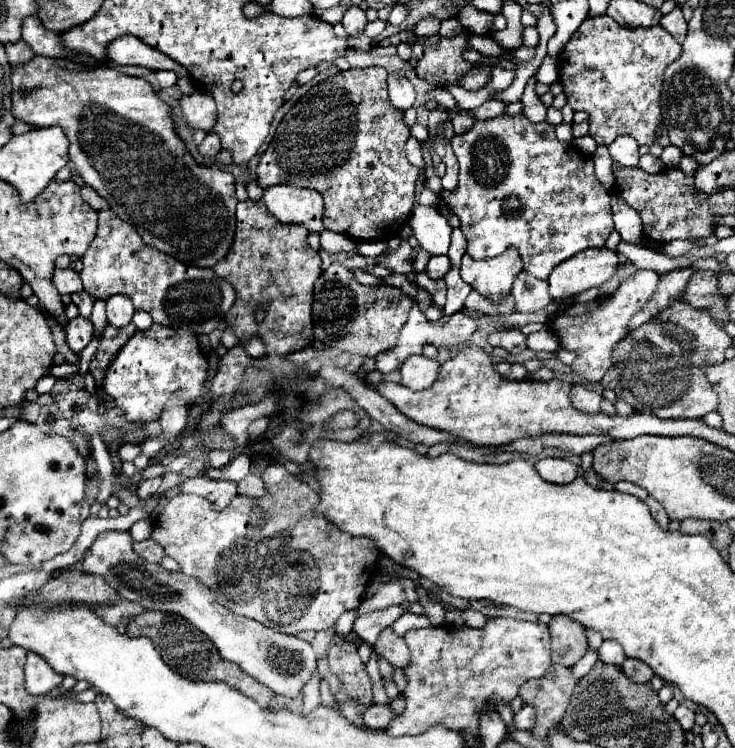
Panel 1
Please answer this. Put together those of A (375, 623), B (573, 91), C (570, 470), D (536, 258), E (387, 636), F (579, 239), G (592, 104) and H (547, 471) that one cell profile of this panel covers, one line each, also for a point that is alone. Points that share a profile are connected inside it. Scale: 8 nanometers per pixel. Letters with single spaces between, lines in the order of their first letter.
A
B G
C H
D F
E

